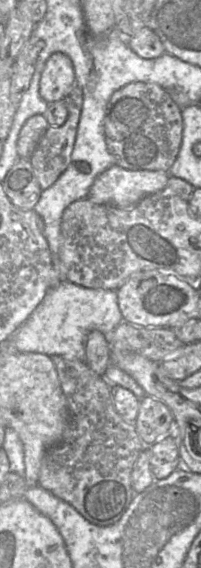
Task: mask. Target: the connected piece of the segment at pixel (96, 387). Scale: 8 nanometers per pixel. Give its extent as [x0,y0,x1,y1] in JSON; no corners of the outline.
[38,356,145,526]

